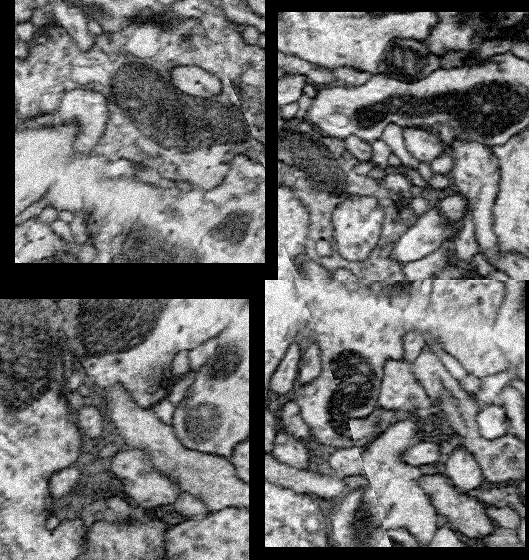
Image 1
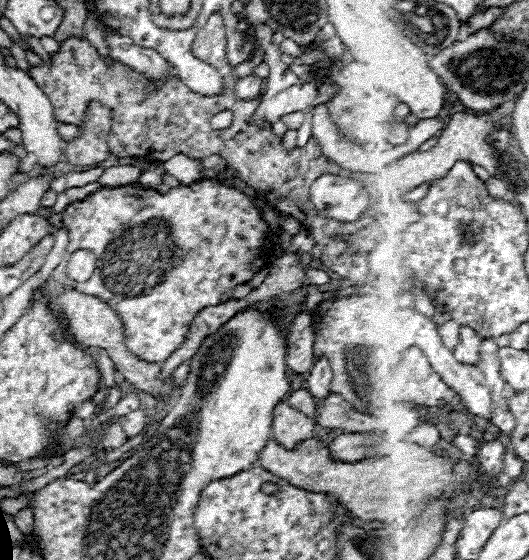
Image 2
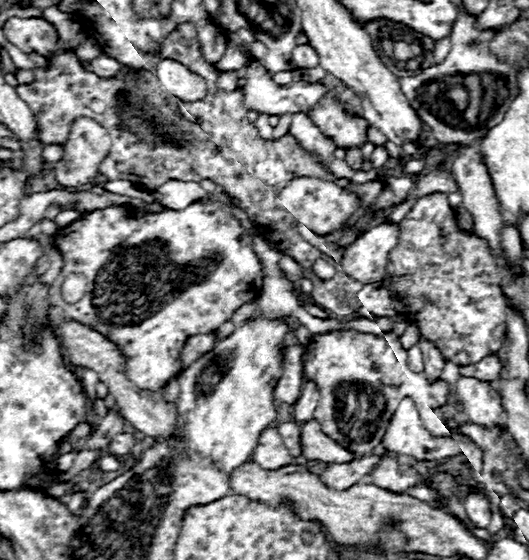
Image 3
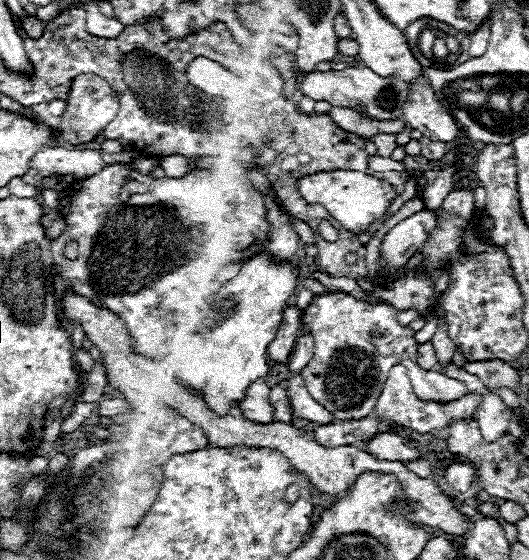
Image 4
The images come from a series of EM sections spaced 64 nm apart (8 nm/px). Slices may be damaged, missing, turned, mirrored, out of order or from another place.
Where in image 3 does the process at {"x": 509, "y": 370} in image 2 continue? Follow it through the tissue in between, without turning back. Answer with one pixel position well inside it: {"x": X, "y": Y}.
{"x": 483, "y": 406}

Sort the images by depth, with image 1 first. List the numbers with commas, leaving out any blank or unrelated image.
1, 4, 3, 2

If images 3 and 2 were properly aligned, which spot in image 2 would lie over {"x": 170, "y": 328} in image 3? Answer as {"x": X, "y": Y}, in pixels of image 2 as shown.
{"x": 181, "y": 302}

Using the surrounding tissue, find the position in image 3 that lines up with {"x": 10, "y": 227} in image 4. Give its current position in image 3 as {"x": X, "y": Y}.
{"x": 12, "y": 271}

